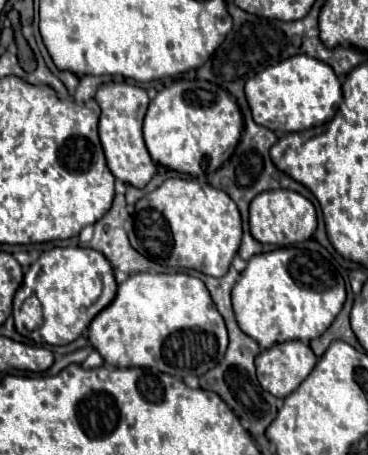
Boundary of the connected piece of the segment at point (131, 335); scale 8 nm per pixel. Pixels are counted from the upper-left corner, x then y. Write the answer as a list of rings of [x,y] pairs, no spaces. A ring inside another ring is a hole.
[[[134,273],[118,285],[116,297],[88,325],[88,339],[108,365],[114,367],[156,367],[172,377],[204,375],[216,367],[226,353],[228,335],[222,315],[212,303],[208,289],[198,277],[186,273]]]

